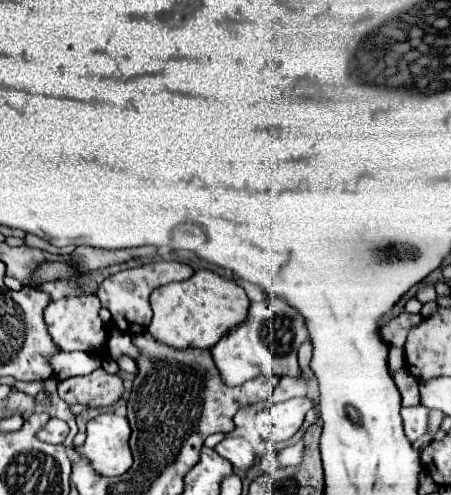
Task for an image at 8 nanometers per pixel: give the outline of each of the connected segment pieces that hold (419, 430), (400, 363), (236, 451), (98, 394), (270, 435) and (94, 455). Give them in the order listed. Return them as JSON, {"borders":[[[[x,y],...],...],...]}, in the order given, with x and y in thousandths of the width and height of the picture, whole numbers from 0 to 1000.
{"borders":[[[[940,818],[891,822],[887,838],[896,846],[896,875],[909,891],[922,891],[927,883],[936,883],[953,871],[953,851],[949,851],[953,826],[945,826]]],[[[865,705],[865,713],[860,713],[860,745],[865,745],[865,754],[882,749],[887,741],[896,741],[896,705]]],[[[501,883],[497,891],[488,891],[488,895],[475,903],[475,911],[479,911],[492,927],[510,931],[523,956],[550,952],[550,947],[559,943],[554,931],[568,927],[568,915],[563,915],[559,899],[554,899],[545,887],[537,887],[537,883]]],[[[222,741],[200,758],[133,770],[129,794],[151,818],[177,814],[195,822],[239,822],[266,806],[275,778],[262,758],[244,758]]],[[[683,802],[639,806],[590,822],[568,838],[568,871],[594,895],[639,891],[674,855],[674,838],[696,822],[696,810]]],[[[226,834],[195,851],[195,883],[169,915],[200,935],[200,943],[226,964],[262,964],[293,939],[293,915],[284,903],[288,859],[279,842],[253,834]]]]}

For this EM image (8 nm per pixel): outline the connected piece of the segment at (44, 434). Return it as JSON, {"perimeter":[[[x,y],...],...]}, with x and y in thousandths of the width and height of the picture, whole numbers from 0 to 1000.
{"perimeter":[[[111,846],[98,867],[84,875],[84,887],[98,895],[142,895],[146,879],[155,875],[155,863],[146,859],[146,851],[133,846]]]}

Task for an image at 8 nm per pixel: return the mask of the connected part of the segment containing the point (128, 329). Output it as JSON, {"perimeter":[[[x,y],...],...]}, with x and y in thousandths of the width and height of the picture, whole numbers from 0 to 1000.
{"perimeter":[[[337,527],[297,543],[279,543],[266,552],[244,556],[239,564],[231,564],[217,580],[217,604],[226,608],[226,620],[235,620],[248,632],[248,648],[257,653],[257,661],[284,677],[306,677],[319,673],[324,661],[333,657],[337,644],[337,624],[328,624],[328,600],[333,592],[368,572],[381,568],[412,568],[430,556],[421,535],[395,531],[395,527]]]}

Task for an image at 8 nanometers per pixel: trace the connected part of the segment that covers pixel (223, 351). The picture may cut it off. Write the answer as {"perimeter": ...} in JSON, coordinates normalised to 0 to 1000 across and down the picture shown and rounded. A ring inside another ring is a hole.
{"perimeter":[[[590,600],[581,612],[559,612],[550,640],[523,665],[501,673],[475,701],[470,725],[488,749],[492,774],[506,782],[537,778],[576,758],[612,758],[612,762],[661,762],[661,705],[678,689],[678,661],[656,624],[634,616],[616,600]],[[599,620],[616,620],[603,628]]]}

